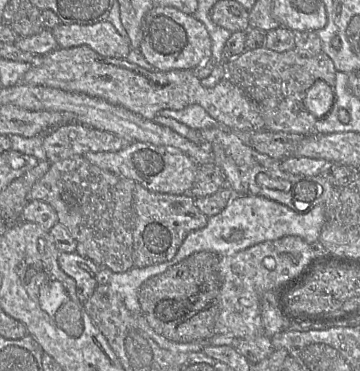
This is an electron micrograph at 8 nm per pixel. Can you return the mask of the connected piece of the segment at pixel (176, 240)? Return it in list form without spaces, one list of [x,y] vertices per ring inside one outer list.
[[[136,183],[133,190],[133,264],[143,268],[172,260],[185,237],[204,228],[208,218],[195,204],[190,193],[174,195],[153,192]]]

